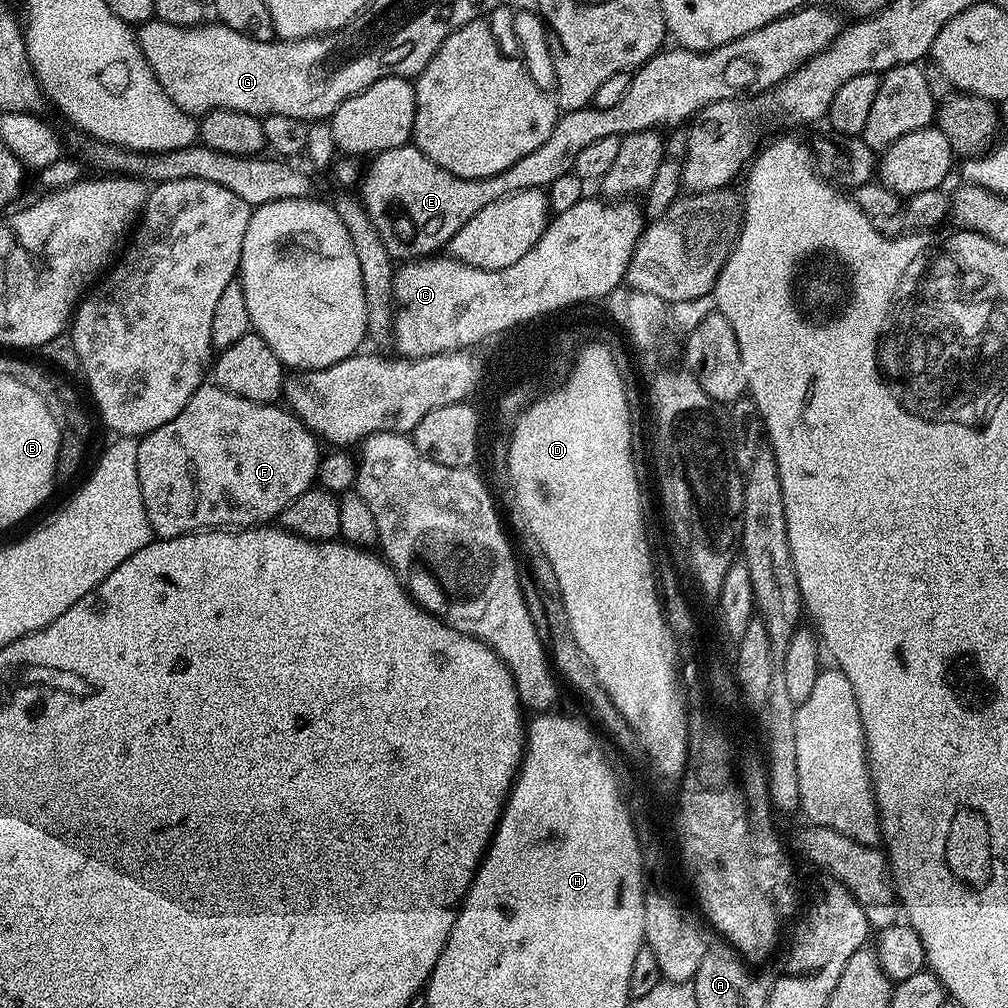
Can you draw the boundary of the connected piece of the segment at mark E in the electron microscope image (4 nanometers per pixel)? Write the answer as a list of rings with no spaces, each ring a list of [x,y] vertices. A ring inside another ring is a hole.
[[[802,7],[742,38],[734,38],[734,42],[726,42],[726,46],[718,46],[709,52],[691,52],[688,48],[679,46],[657,52],[646,64],[641,64],[631,73],[630,90],[622,94],[622,102],[618,102],[618,106],[609,108],[589,106],[573,112],[564,112],[557,119],[554,130],[550,130],[550,138],[546,138],[546,142],[542,142],[538,150],[530,150],[526,158],[518,158],[514,166],[506,166],[506,170],[490,178],[458,178],[458,174],[450,174],[450,170],[442,170],[442,166],[430,162],[430,158],[426,158],[426,154],[422,154],[422,150],[411,143],[375,153],[363,169],[362,179],[358,185],[359,200],[364,204],[374,229],[381,235],[382,242],[393,261],[407,262],[431,257],[443,249],[440,248],[443,244],[444,247],[451,245],[454,234],[458,234],[458,230],[462,230],[462,226],[466,226],[466,222],[470,222],[470,218],[474,218],[474,214],[478,214],[482,206],[490,206],[490,202],[498,202],[498,198],[518,194],[518,190],[547,189],[548,185],[554,182],[554,178],[562,178],[562,174],[573,171],[578,154],[582,154],[586,146],[598,142],[598,138],[611,136],[623,138],[631,132],[651,132],[664,130],[664,127],[672,130],[691,121],[697,112],[701,112],[704,107],[713,104],[716,100],[740,98],[745,95],[744,91],[764,94],[775,88],[790,74],[794,74],[798,66],[802,66],[807,60],[826,50],[830,42],[834,42],[836,35],[841,32],[841,13],[829,8]]]

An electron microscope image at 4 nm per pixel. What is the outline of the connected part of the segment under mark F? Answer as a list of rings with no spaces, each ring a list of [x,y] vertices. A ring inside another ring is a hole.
[[[205,382],[190,398],[190,402],[186,402],[186,406],[182,406],[180,413],[170,422],[166,422],[166,426],[158,426],[158,430],[147,432],[145,436],[139,437],[138,486],[142,486],[142,502],[146,506],[146,518],[150,518],[153,533],[162,540],[185,536],[188,532],[220,530],[225,526],[232,530],[243,530],[275,521],[280,513],[286,510],[286,506],[290,506],[290,502],[294,502],[294,498],[298,498],[298,494],[313,487],[322,459],[320,447],[322,444],[316,433],[308,429],[287,407],[276,402],[256,404],[253,400],[230,394],[226,389],[218,387],[215,382]]]

